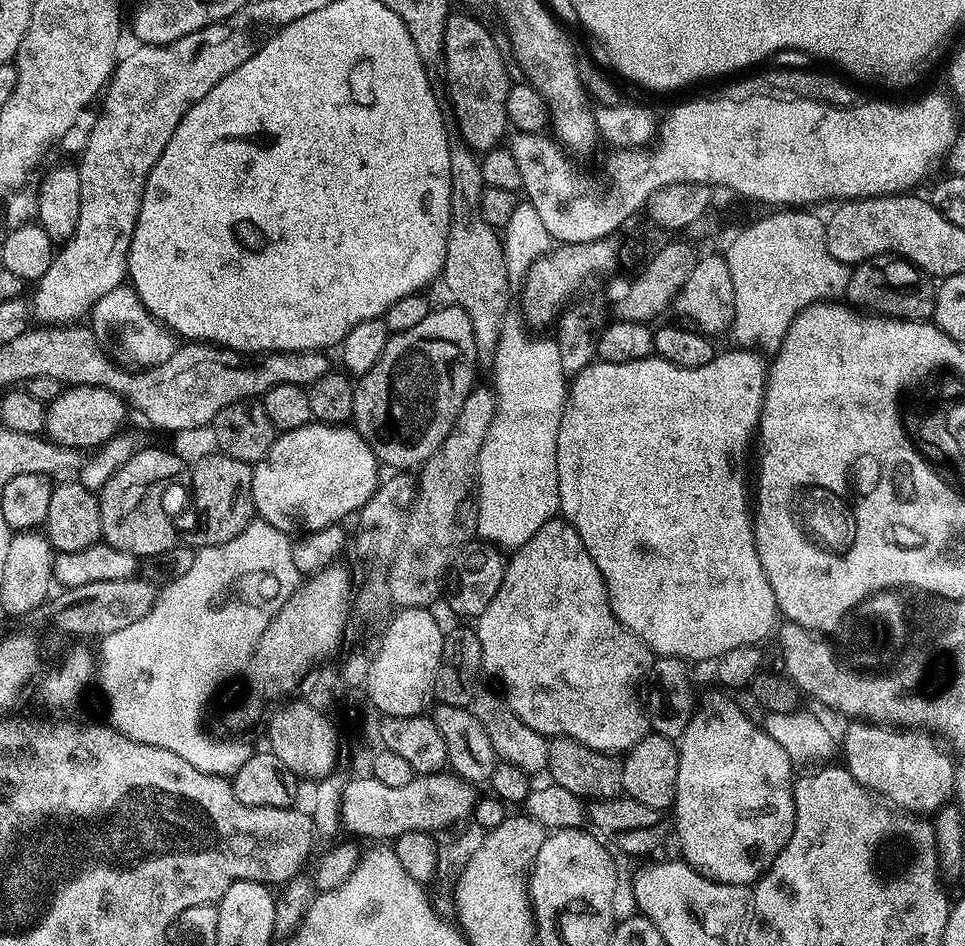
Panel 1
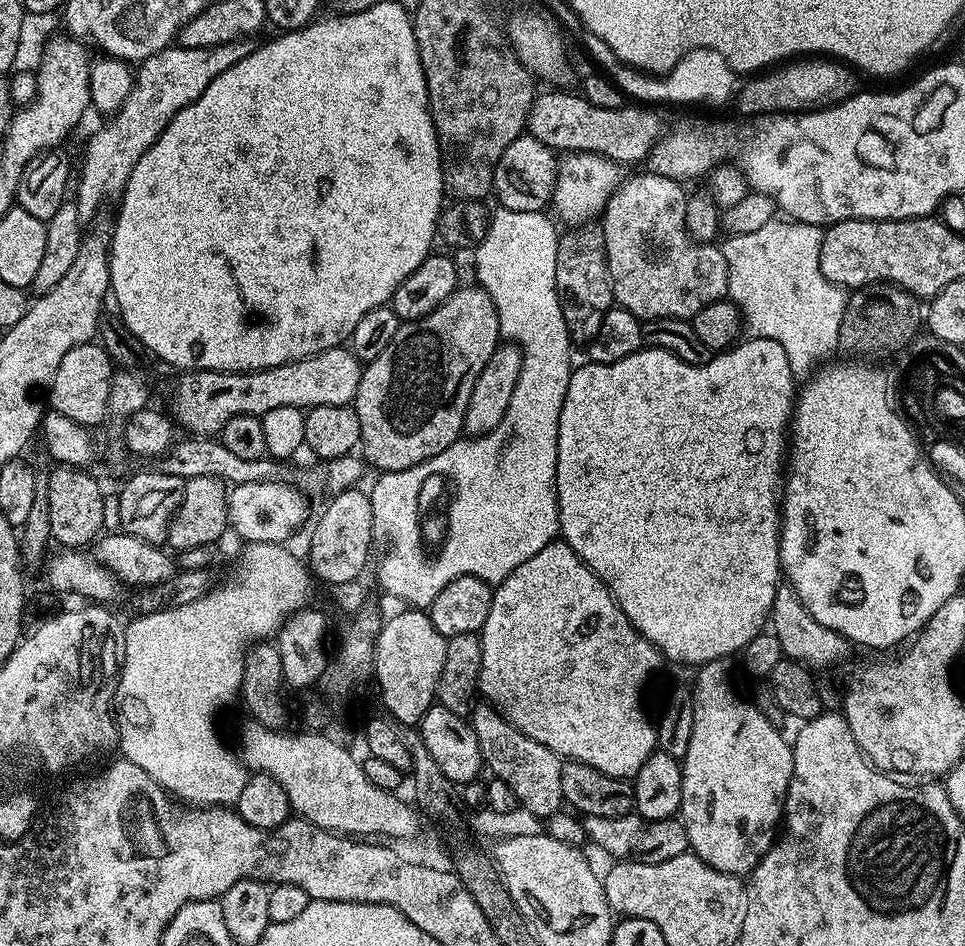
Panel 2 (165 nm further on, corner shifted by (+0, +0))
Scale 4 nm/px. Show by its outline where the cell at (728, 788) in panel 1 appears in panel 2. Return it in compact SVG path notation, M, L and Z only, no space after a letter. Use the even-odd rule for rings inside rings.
M725 658L699 665L697 672L700 673L696 676L696 684L691 685L694 730L690 730L690 746L686 746L686 754L683 759L686 774L682 778L682 802L678 816L686 826L691 855L697 856L699 860L706 862L706 866L710 866L714 870L744 878L754 871L758 862L771 850L772 845L778 839L778 829L781 827L784 814L784 799L788 796L788 787L792 781L792 745L787 739L784 741L783 734L750 701L740 697L740 692L736 689L736 680L732 677L732 663L731 659Z

